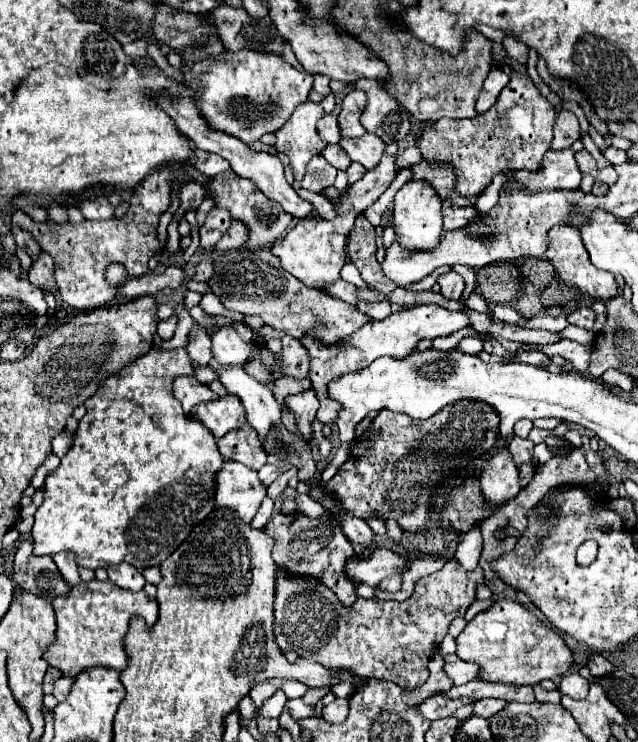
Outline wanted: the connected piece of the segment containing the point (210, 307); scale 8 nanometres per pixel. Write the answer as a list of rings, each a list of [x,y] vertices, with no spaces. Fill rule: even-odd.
[[[207,293],[203,295],[199,306],[207,314],[222,315],[238,322],[244,322],[244,315],[240,314],[239,312],[230,311],[224,308],[219,297],[213,293]]]

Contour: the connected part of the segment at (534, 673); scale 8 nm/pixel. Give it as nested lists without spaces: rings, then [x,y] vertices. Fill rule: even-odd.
[[[498,598],[488,610],[480,612],[470,620],[464,632],[456,638],[456,654],[466,662],[476,662],[482,670],[480,678],[504,684],[538,684],[544,678],[558,678],[572,666],[572,650],[564,638],[552,628],[544,626],[532,612],[522,604]]]

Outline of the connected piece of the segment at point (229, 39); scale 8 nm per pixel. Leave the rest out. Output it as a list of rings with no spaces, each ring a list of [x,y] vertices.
[[[220,6],[216,10],[210,12],[210,18],[212,22],[218,26],[218,32],[220,32],[220,38],[222,38],[222,44],[226,50],[242,50],[242,48],[248,48],[248,50],[256,50],[256,52],[268,52],[268,54],[278,54],[282,56],[288,64],[292,64],[294,68],[298,70],[304,70],[302,64],[296,60],[290,44],[278,34],[274,22],[264,16],[264,18],[252,18],[248,16],[248,12],[244,8],[232,8],[232,6]]]

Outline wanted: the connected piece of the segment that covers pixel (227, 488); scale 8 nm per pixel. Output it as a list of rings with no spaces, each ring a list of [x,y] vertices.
[[[226,460],[214,478],[214,502],[218,508],[230,508],[238,512],[244,522],[250,522],[258,512],[266,486],[260,482],[258,474],[240,462]]]

